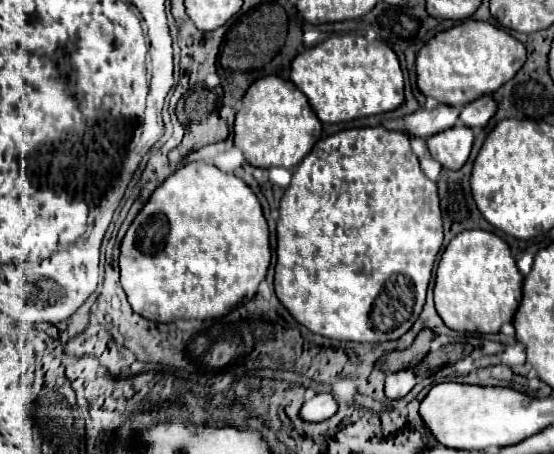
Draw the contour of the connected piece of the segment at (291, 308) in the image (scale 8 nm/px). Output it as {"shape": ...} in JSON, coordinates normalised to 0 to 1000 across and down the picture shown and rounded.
{"shape":[[[650,280],[650,284],[621,284],[603,297],[581,302],[560,341],[534,368],[527,385],[527,403],[509,430],[505,443],[505,478],[498,491],[498,606],[495,606],[495,641],[505,659],[505,667],[520,681],[520,689],[552,725],[560,725],[570,738],[610,747],[610,751],[646,751],[646,756],[690,756],[690,751],[715,751],[722,747],[747,707],[755,703],[769,637],[776,623],[776,601],[783,570],[798,544],[798,469],[794,469],[794,443],[791,443],[791,416],[787,403],[776,399],[762,377],[755,346],[747,341],[740,324],[740,302],[700,289],[693,280]]]}

